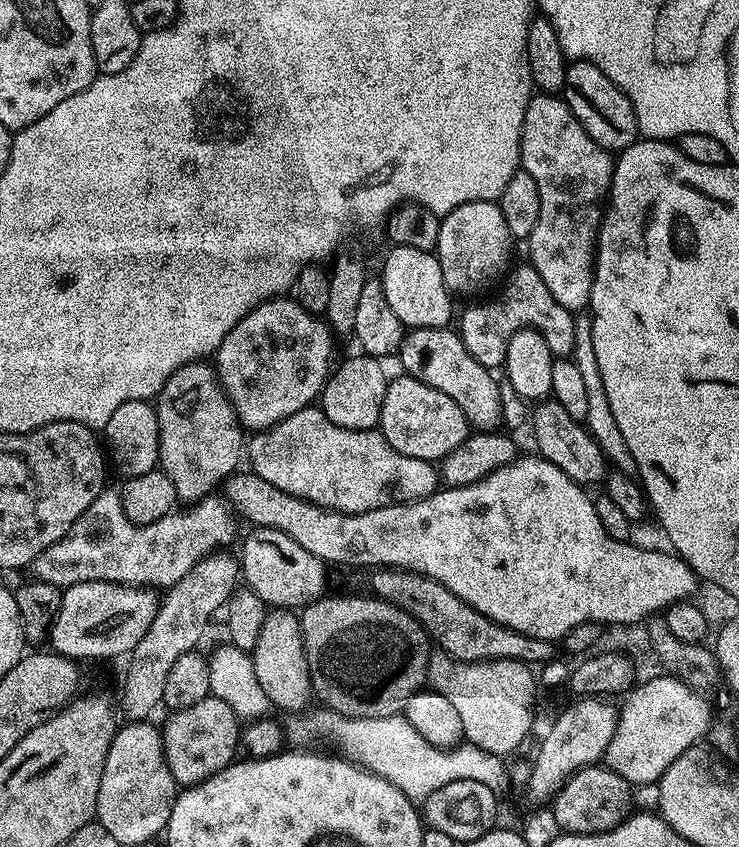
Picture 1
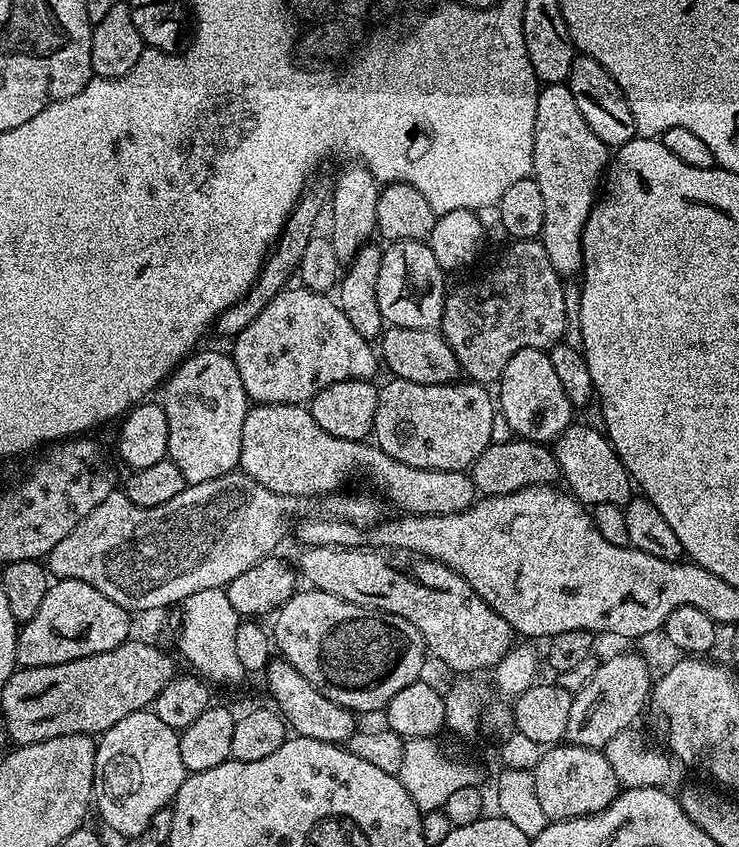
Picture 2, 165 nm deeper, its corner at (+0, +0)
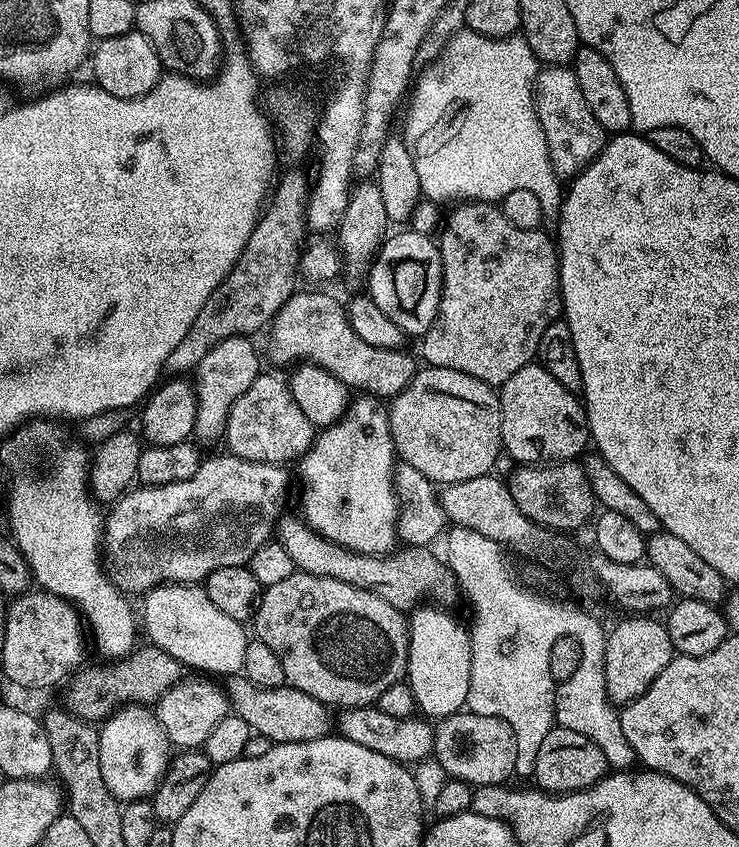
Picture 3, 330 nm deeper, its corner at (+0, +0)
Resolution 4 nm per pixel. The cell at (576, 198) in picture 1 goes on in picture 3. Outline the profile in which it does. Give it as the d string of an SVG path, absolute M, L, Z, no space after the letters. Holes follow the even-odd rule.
M541 67L536 74L534 91L538 122L542 122L542 134L546 134L546 146L553 174L558 178L577 176L604 148L606 143L604 128L598 126L594 114L590 114L590 106L586 106L586 98L582 98L582 89L578 86L578 78L571 67Z

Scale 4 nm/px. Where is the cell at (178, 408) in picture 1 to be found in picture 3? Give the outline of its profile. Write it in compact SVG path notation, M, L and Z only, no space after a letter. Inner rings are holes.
M247 336L226 338L226 342L218 342L218 346L214 346L214 350L207 352L200 365L196 368L194 373L194 379L196 379L196 382L194 381L196 397L194 436L197 441L216 440L219 436L221 439L227 433L228 415L234 406L234 402L238 402L238 398L242 398L242 394L246 394L246 390L250 390L250 382L254 382L254 378L261 375L260 360L256 357L256 348L251 344L252 342Z

